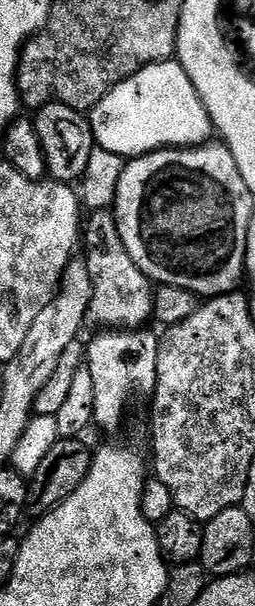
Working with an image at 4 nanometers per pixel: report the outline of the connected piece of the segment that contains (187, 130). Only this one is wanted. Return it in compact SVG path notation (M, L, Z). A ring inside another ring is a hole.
M176 60L157 62L140 68L132 76L128 76L120 84L116 84L89 111L90 127L94 133L94 141L110 154L119 154L122 160L138 158L142 154L150 154L153 150L181 148L184 146L201 146L212 138L212 123L192 80L188 80L188 72Z

